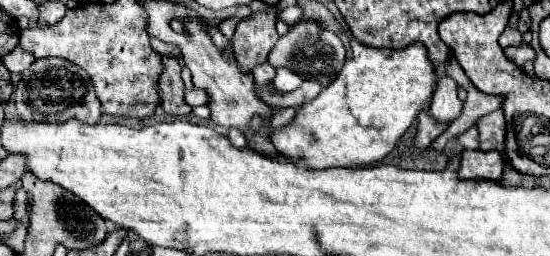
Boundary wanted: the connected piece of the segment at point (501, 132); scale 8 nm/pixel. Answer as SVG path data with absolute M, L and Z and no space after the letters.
M502 109L488 113L476 123L476 129L480 131L480 149L492 151L498 149L504 153L504 135L506 135L506 121Z

